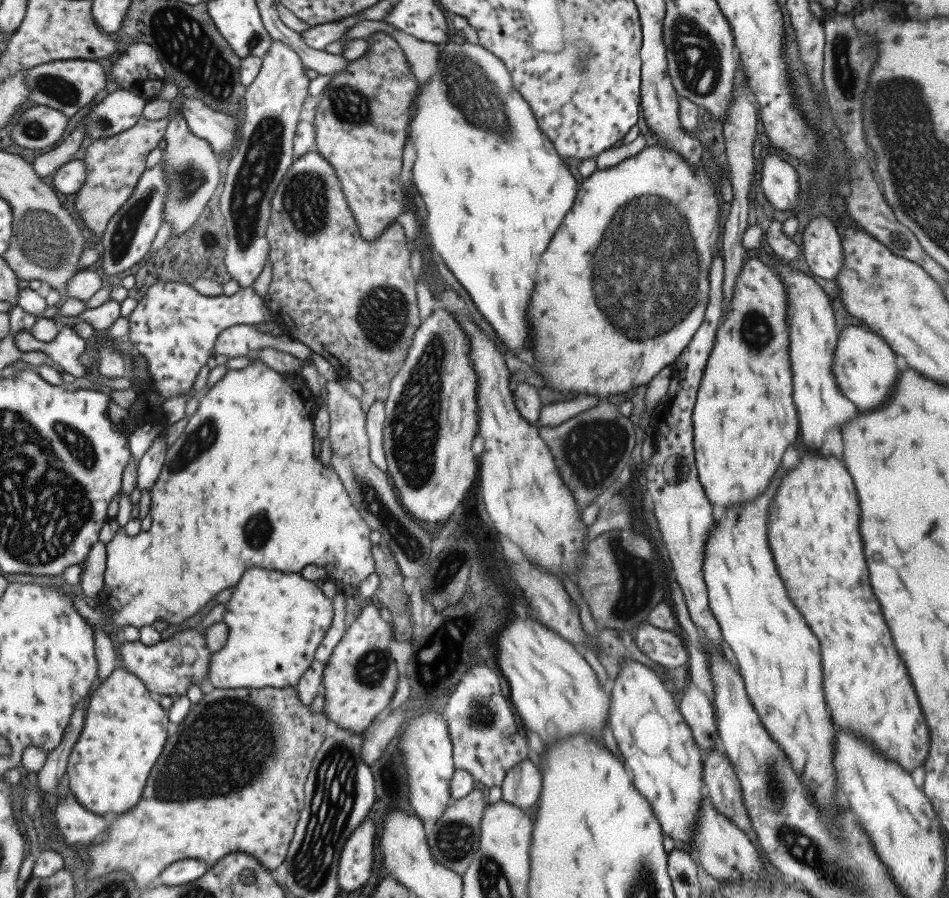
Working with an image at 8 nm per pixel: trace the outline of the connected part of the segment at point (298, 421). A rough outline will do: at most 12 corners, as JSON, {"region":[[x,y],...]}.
{"region":[[300,374],[204,392],[105,544],[113,623],[180,624],[246,568],[350,592],[371,528]]}

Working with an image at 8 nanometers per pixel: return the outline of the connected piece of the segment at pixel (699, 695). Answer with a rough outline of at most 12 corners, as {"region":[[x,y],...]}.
{"region":[[688,682],[679,710],[703,752],[719,734],[708,695]]}

